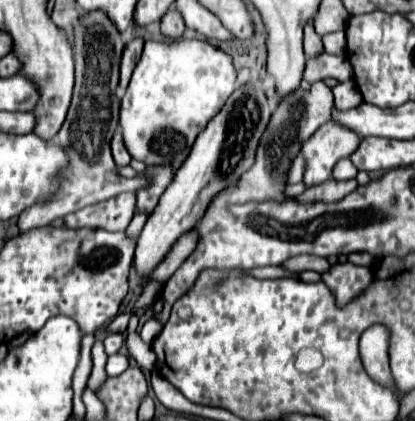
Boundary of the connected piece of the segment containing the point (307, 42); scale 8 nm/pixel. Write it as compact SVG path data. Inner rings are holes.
M306 25L304 27L304 55L314 57L314 55L320 55L320 53L324 53L322 39L320 39L320 35L316 35L312 25Z

